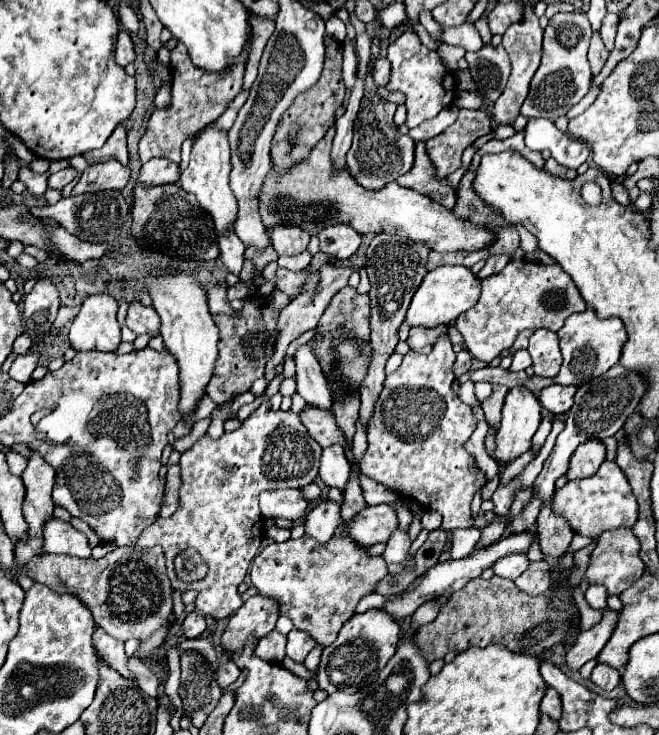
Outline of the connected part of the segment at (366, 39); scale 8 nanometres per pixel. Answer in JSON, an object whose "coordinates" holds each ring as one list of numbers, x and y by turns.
{"coordinates":[[365,32,357,36,355,42,355,49,359,59,358,73,365,85,367,67,371,56,371,37]]}

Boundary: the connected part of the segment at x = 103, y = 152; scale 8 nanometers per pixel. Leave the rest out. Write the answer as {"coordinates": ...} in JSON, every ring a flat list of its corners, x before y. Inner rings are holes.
{"coordinates":[[119,125,111,137,107,139,107,143,101,147,101,149,95,149,95,151,87,151,83,153,83,157,87,159,89,165,93,163,99,163,99,161,107,161,107,159,117,159,119,163,127,163,127,135,125,135,125,129]]}

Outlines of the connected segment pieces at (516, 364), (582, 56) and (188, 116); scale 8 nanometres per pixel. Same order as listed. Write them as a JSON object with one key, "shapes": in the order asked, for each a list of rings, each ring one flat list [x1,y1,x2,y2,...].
{"shapes":[[[523,349,523,351,517,351,517,353,515,353,509,371,511,371,511,373,513,373,513,371,521,371,521,369,527,369,529,365,531,365,531,357,529,357,529,353]],[[557,13,549,19,543,35,543,59,531,81,529,95,521,107,521,113,527,119,547,117,555,121,585,97,593,79,587,61,591,33,591,23,585,13]],[[179,43,171,51,171,105,163,109,155,109,149,117,149,125,145,135,139,141,139,159,141,163,153,159,153,157,165,157,175,163,181,161,181,143,189,139,193,133,205,129,209,123,213,123,225,109,227,105,241,93,243,85,243,69,247,61,247,51,237,59,233,65,235,69,221,71,221,73,207,73,191,63,187,57,187,49,183,43]]]}

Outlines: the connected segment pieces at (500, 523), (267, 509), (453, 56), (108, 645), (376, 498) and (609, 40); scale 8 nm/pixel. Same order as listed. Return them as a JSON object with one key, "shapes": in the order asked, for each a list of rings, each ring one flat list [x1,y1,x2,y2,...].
{"shapes":[[[495,517,489,525,485,525,485,527,481,529,481,539,479,539,479,543,475,545,475,551,477,551,477,549,485,549,485,547,493,545,495,541,499,541,499,539,503,537,503,533,505,533,505,527,507,527,507,519]],[[279,489,261,493,261,515,265,519,289,519,297,521,305,515,307,501,301,497,299,489]],[[441,43,441,45,439,45,439,49,437,49,437,53,439,53,439,57,441,57,443,65,445,65,449,71,455,71,455,67,457,67,457,61,459,61,459,59,465,55,465,49]],[[95,629,93,631,93,647,97,649,99,655,103,655,103,661,113,667,115,671,119,671,125,677,131,677,129,669,127,669,127,655,123,651,123,643,109,637,103,629]],[[361,475,361,487,363,487,363,497,367,501,367,505,381,505,381,503,393,503,397,501,397,493,389,491,387,487,375,483,373,479,367,479,365,475]],[[609,13,605,19,603,19,603,25,601,25,601,37,603,37,603,43,605,47,611,51,613,43,615,43,615,27,619,25,619,15,613,15]]]}

